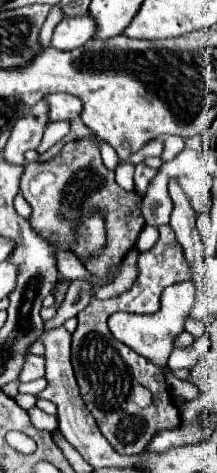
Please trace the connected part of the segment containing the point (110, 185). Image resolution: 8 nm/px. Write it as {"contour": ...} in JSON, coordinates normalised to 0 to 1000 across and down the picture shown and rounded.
{"contour":[[[419,294],[309,302],[290,319],[217,345],[134,345],[97,370],[97,412],[143,433],[143,476],[180,488],[226,514],[272,514],[290,526],[327,526],[346,501],[336,484],[364,463],[364,446],[447,442],[493,476],[493,522],[456,543],[410,548],[392,560],[410,577],[447,581],[475,594],[502,594],[567,552],[567,543],[622,522],[668,463],[650,455],[650,421],[631,404],[576,404],[530,383],[530,362],[475,349],[456,307]]]}

